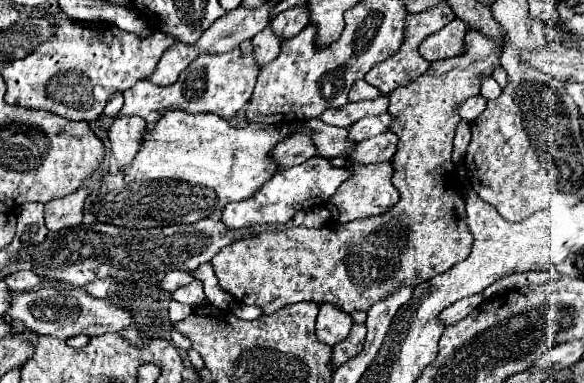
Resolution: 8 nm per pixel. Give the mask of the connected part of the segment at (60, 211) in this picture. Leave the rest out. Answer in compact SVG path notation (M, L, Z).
M80 186L76 192L44 204L46 226L50 230L60 230L60 228L70 228L70 226L82 224L84 206L86 206L86 198L90 196L90 192L92 190L88 186Z

